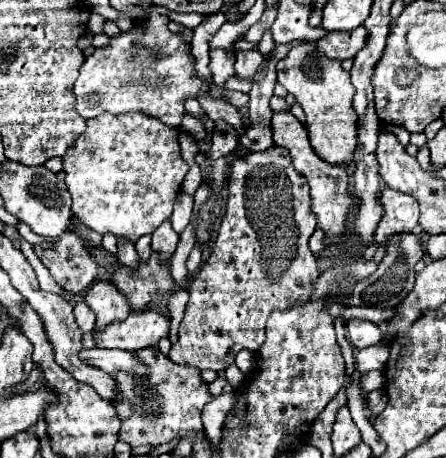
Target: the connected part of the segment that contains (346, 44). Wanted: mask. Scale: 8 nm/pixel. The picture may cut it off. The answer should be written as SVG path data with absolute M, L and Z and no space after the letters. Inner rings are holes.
M361 27L353 29L353 31L333 31L327 37L319 39L319 49L325 51L325 55L333 57L333 59L351 59L357 55L357 51L361 51L361 47L365 47L365 43L369 41L369 33Z

